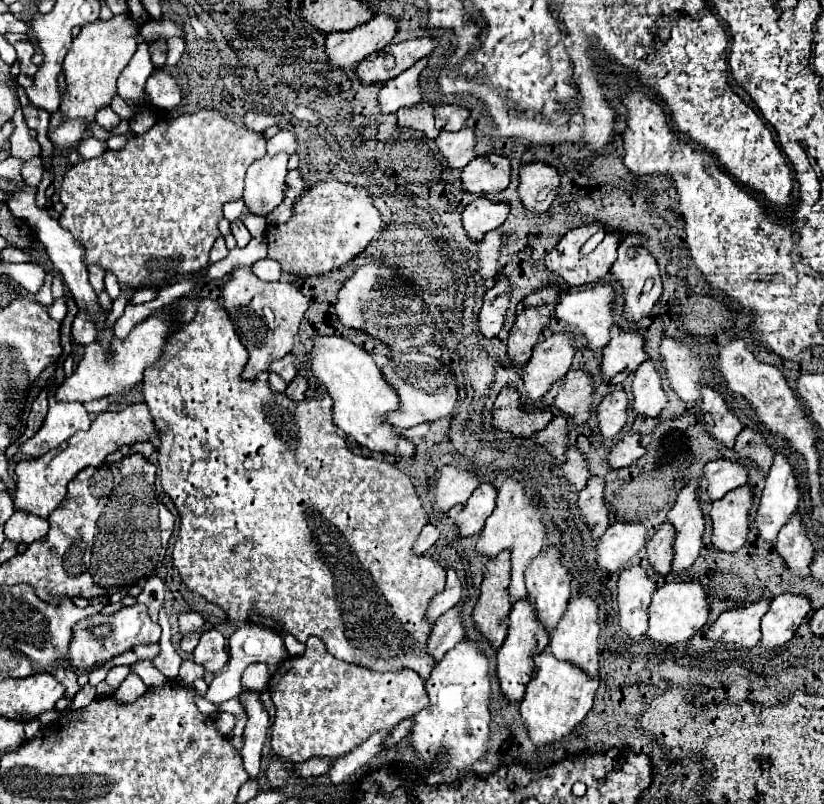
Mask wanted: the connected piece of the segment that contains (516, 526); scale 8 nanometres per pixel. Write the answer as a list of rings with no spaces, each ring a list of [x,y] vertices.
[[[508,476],[502,486],[498,488],[498,504],[496,510],[488,516],[486,526],[480,532],[480,540],[476,544],[476,550],[486,558],[498,556],[502,550],[512,552],[512,582],[510,582],[510,596],[512,602],[520,600],[526,596],[524,588],[524,570],[530,564],[534,556],[540,554],[544,548],[544,536],[546,536],[546,526],[542,522],[542,516],[538,514],[538,508],[534,506],[532,498],[526,496],[524,482],[518,476]]]

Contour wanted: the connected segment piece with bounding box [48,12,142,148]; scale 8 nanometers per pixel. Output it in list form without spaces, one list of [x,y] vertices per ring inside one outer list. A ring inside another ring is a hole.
[[[130,12],[112,16],[110,20],[96,20],[92,24],[82,26],[80,34],[72,42],[70,52],[64,58],[68,90],[62,98],[60,112],[52,114],[48,132],[54,148],[70,148],[72,144],[80,142],[86,132],[86,122],[94,120],[94,114],[100,108],[108,106],[110,100],[116,96],[116,80],[136,52],[136,36],[140,34],[140,28],[140,20],[134,18]],[[62,114],[68,116],[66,122],[62,122]]]

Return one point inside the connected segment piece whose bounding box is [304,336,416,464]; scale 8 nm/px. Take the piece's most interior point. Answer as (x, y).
(362, 398)

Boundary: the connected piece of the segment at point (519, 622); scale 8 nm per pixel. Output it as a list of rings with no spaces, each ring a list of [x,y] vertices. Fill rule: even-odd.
[[[528,598],[516,602],[510,612],[510,628],[508,636],[498,650],[498,678],[500,678],[500,688],[504,696],[512,702],[518,702],[524,698],[524,690],[528,680],[532,678],[532,666],[534,666],[534,656],[548,646],[550,634],[544,634],[544,626],[536,622],[536,610],[532,610],[532,602]]]

